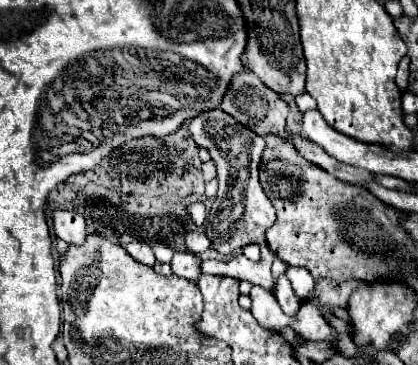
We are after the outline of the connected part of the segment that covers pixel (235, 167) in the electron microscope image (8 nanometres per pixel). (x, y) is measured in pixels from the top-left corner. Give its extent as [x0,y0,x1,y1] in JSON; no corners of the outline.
[190,109,276,257]

